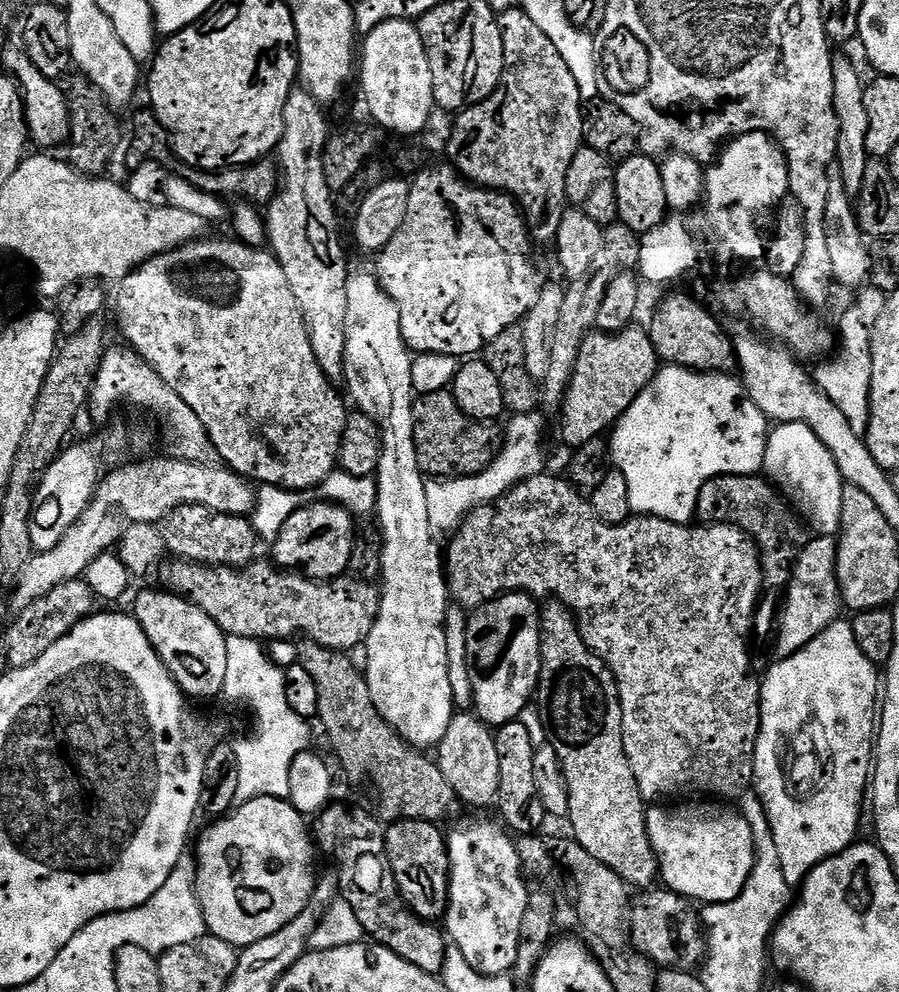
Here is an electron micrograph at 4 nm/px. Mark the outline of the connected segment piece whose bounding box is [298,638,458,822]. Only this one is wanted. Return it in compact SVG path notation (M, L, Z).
M305 638L300 642L298 662L310 673L310 678L314 678L314 686L318 686L318 721L341 766L356 780L362 779L367 772L372 775L372 784L380 795L379 815L388 822L443 821L443 816L450 815L458 801L439 763L421 749L407 744L388 725L386 718L378 714L378 706L374 706L374 698L370 698L368 677L361 669L360 672L356 669L351 655L318 646Z

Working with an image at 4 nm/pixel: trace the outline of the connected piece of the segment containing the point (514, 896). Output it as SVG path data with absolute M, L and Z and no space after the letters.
M472 820L469 824L454 829L452 833L450 831L447 833L450 874L448 911L442 917L442 927L449 941L462 950L466 962L475 971L484 976L508 976L516 967L520 941L518 930L522 930L522 913L526 911L530 888L529 885L524 885L526 873L520 867L516 840L503 827L496 828L497 821L493 820Z

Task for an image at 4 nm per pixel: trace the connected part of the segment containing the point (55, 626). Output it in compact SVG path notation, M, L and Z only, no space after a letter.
M81 578L62 582L62 586L54 586L50 594L32 600L26 607L19 609L15 613L16 621L9 626L2 644L2 651L8 656L9 669L25 668L38 662L38 658L42 658L42 654L46 654L46 650L58 642L58 638L70 634L77 622L97 611L96 600L98 601L97 593L87 579Z

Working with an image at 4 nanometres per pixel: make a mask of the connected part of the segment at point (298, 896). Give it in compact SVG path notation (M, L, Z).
M276 796L254 798L250 802L239 805L231 814L209 824L212 825L201 834L200 841L197 842L196 849L194 849L196 858L196 893L202 906L204 927L211 935L222 938L222 942L230 942L237 950L243 950L249 948L254 942L262 942L262 938L270 938L270 934L278 934L278 930L282 930L282 926L286 926L294 918L298 918L298 914L302 914L304 909L308 907L312 891L316 888L318 879L318 871L316 872L316 856L318 857L318 852L314 847L309 825L308 828L304 825L307 824L305 817L301 816L299 810L288 800L279 800Z

